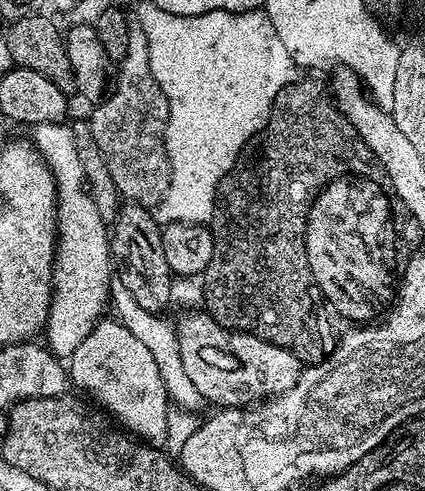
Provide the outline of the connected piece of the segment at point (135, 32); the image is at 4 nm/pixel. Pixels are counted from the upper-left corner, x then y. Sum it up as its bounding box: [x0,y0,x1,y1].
[88,28,168,207]

